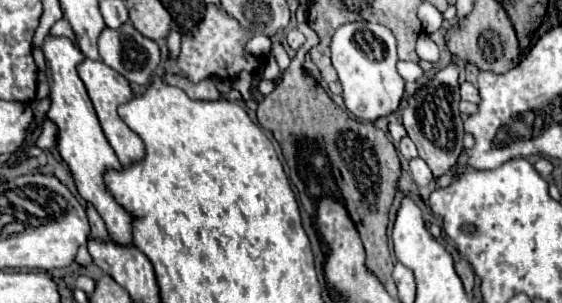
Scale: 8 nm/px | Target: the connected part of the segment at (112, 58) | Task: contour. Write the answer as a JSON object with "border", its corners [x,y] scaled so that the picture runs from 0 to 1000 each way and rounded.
{"border":[[[235,76],[214,96],[185,96],[174,129],[174,168],[181,201],[224,254],[231,274],[263,281],[285,215],[285,155],[249,116]]]}

